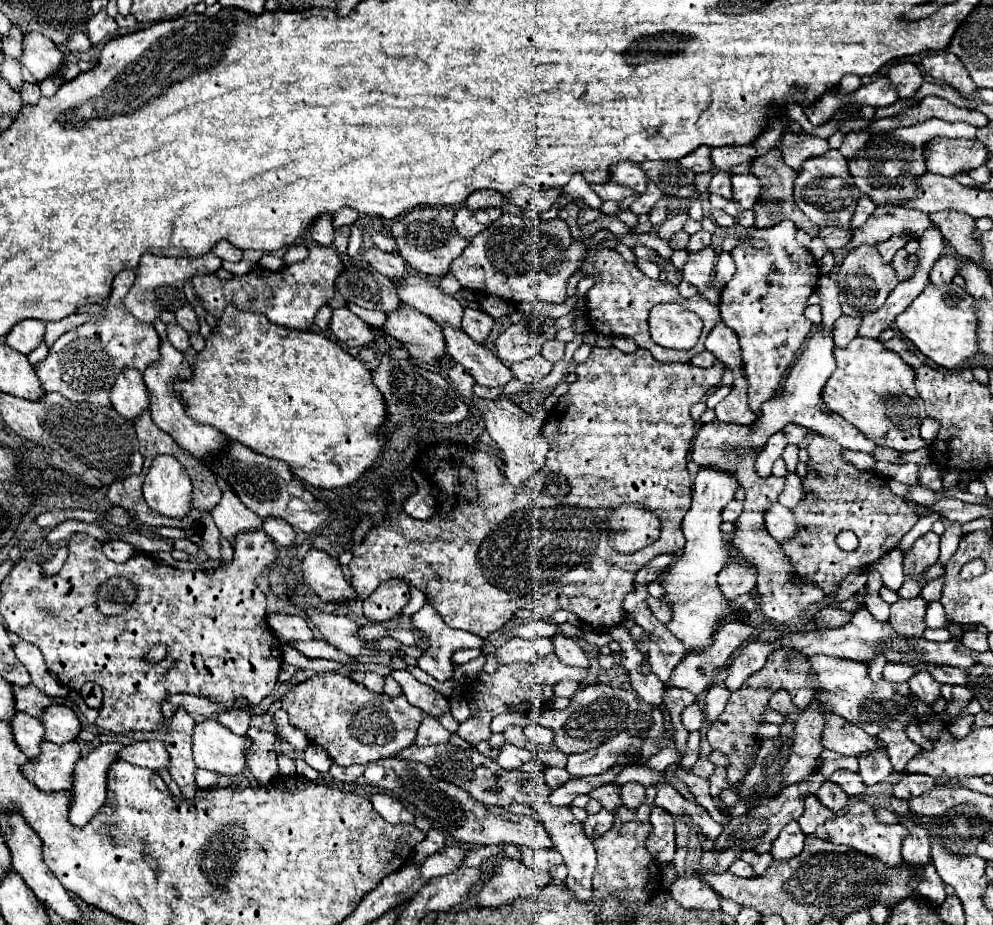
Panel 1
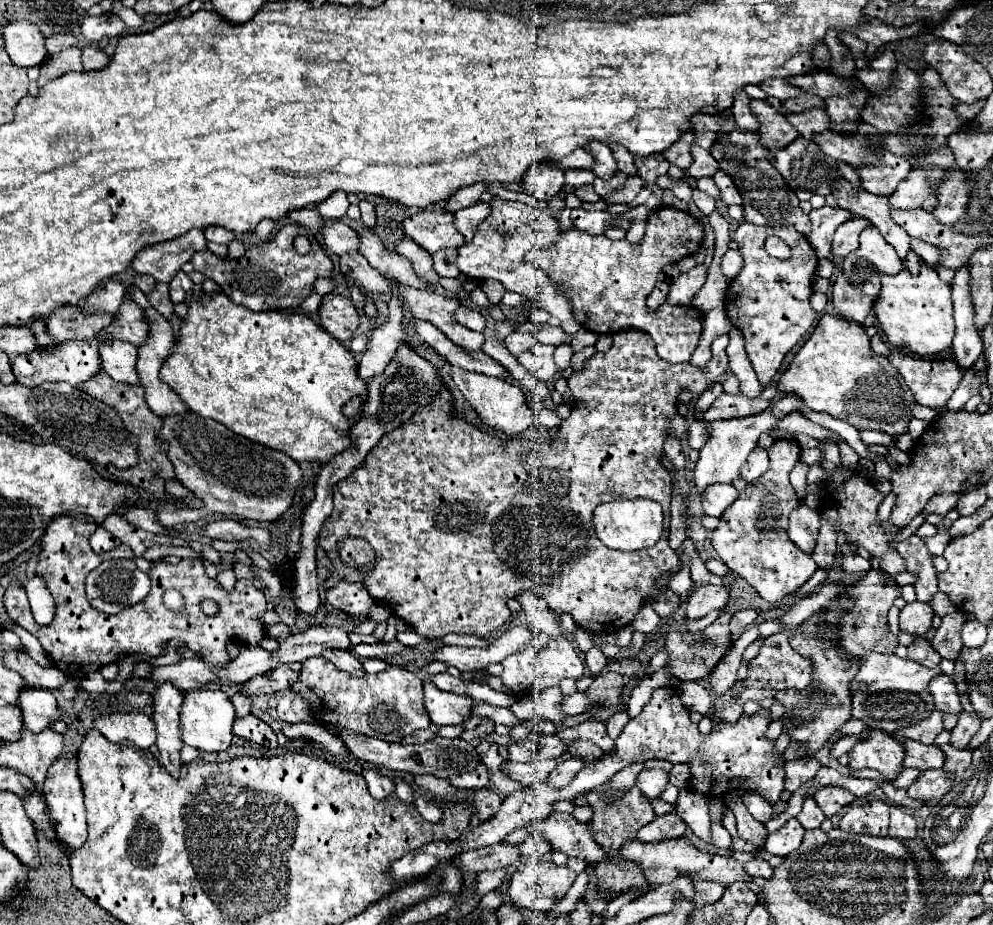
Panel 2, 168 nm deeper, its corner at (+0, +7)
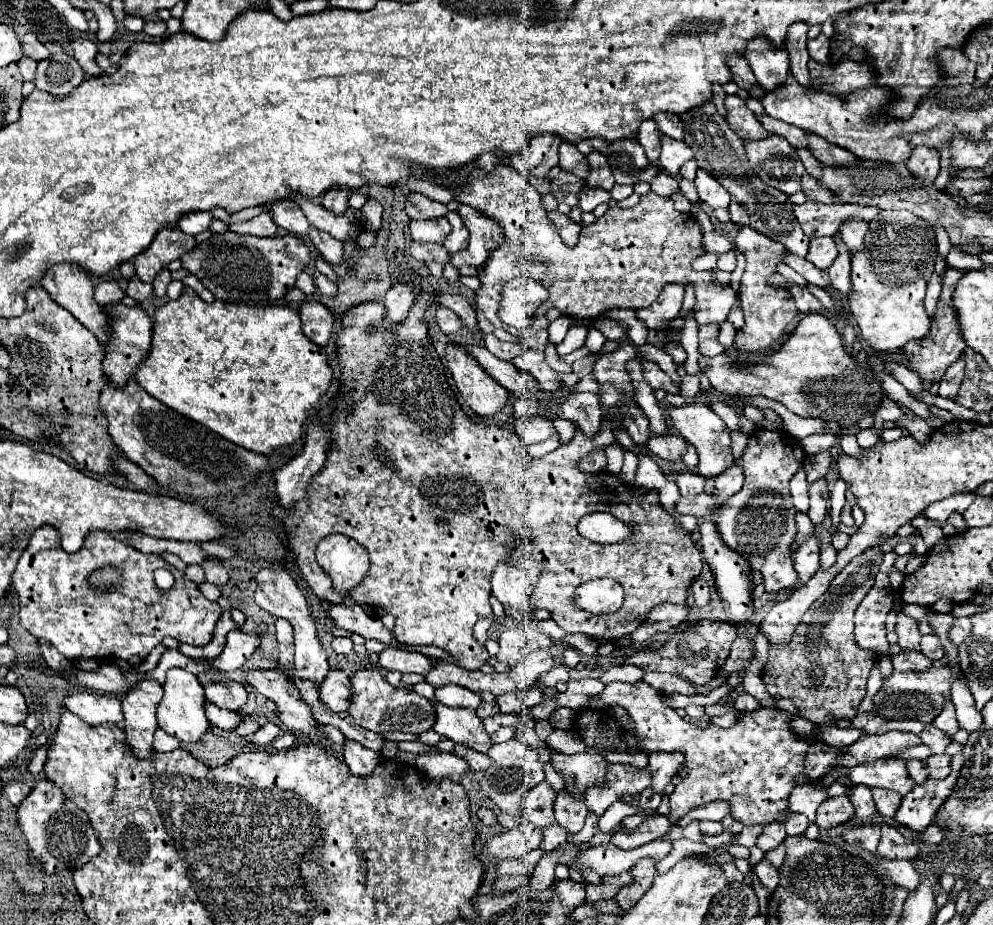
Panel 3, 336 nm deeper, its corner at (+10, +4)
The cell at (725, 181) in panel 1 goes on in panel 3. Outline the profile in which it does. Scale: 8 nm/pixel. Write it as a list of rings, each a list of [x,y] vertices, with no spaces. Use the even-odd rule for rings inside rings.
[[[662,137],[662,153],[660,153],[658,163],[664,173],[668,173],[670,177],[678,177],[680,167],[690,159],[694,159],[694,153],[692,153],[692,149],[688,149],[688,145],[684,141]]]

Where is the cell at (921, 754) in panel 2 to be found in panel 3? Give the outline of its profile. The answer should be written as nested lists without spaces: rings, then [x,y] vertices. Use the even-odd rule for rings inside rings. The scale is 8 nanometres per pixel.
[[[930,755],[924,763],[930,779],[944,779],[950,773],[950,755]]]

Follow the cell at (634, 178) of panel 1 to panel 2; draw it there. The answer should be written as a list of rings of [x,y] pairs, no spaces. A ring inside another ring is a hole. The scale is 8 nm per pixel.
[[[586,142],[586,146],[582,146],[588,154],[594,156],[594,166],[592,166],[592,172],[598,176],[598,178],[604,178],[604,180],[610,180],[612,174],[618,170],[616,166],[616,160],[610,152],[610,148],[602,142]]]

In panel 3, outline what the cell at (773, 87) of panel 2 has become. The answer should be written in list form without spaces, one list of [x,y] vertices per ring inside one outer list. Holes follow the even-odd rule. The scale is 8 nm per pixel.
[[[730,57],[728,65],[732,69],[732,79],[740,89],[754,89],[758,87],[758,81],[744,57]]]

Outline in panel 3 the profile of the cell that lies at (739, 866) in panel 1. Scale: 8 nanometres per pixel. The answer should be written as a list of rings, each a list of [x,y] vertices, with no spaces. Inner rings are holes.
[[[762,859],[760,863],[756,863],[756,865],[752,867],[752,871],[754,871],[754,875],[762,881],[762,885],[764,885],[768,891],[774,891],[774,889],[776,889],[776,885],[778,885],[778,871],[776,871],[776,867],[772,867],[766,859]]]

